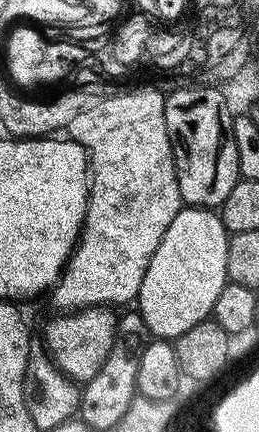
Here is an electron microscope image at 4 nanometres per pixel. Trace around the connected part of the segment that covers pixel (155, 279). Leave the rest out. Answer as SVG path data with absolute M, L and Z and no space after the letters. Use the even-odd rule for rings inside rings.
M189 206L178 211L146 268L146 276L142 276L138 312L146 320L149 335L160 340L175 340L211 315L218 292L229 283L226 268L229 237L228 229L215 209Z

